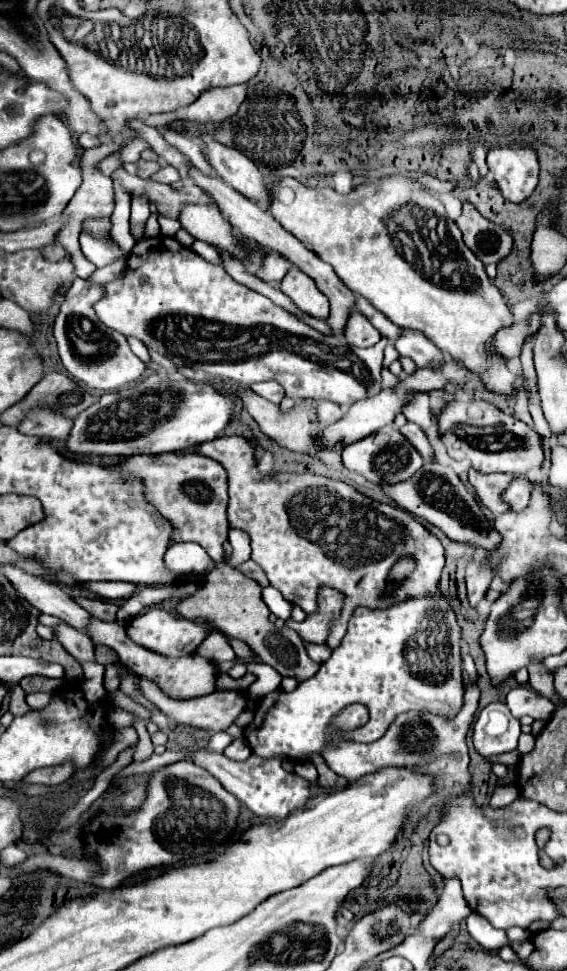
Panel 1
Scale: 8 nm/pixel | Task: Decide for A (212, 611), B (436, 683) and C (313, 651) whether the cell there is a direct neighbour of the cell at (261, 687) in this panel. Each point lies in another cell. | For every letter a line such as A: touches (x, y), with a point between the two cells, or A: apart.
A: touches (271, 667)
B: touches (267, 693)
C: apart

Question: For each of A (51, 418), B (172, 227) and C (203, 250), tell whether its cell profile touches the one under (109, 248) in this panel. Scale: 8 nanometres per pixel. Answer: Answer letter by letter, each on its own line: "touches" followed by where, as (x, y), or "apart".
A: apart
B: apart
C: apart

